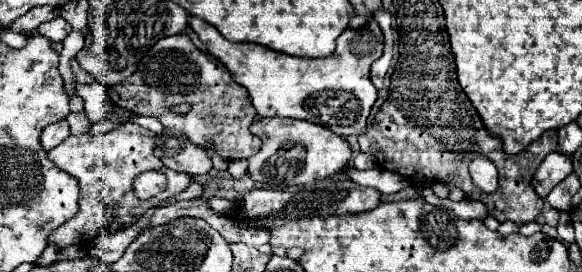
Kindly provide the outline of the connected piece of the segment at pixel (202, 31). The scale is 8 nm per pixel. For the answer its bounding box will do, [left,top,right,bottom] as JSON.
[191,17,383,137]

